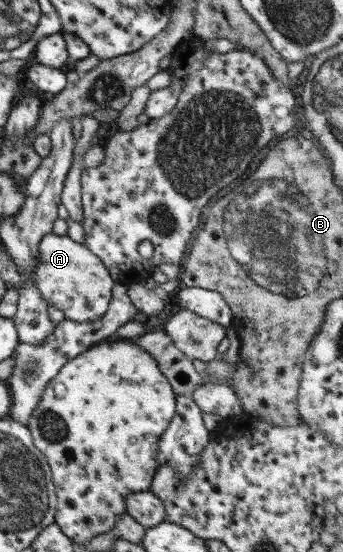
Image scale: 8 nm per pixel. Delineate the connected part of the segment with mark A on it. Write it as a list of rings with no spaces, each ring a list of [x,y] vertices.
[[[52,232],[44,234],[38,242],[36,265],[30,274],[30,280],[48,306],[56,306],[63,312],[65,319],[81,323],[95,320],[106,311],[110,301],[110,290],[115,283],[103,263],[90,250],[87,250],[85,245],[74,242],[66,234],[59,236]]]

